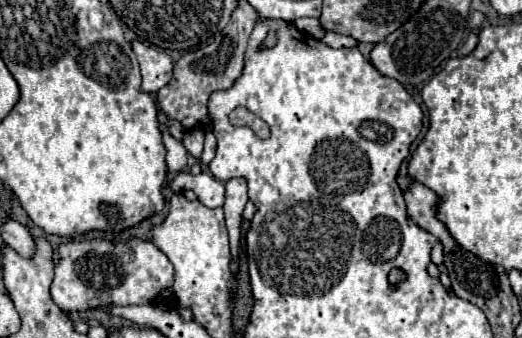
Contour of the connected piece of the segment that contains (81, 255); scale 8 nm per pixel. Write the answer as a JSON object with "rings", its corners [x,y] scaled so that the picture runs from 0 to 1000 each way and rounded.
{"rings":[[[205,704],[136,710],[113,722],[105,746],[109,746],[109,775],[105,775],[105,822],[98,840],[98,876],[121,923],[163,923],[174,911],[205,911],[213,899],[228,899],[228,905],[293,899],[297,888],[305,888],[308,864],[328,858],[331,846],[331,781],[293,716],[282,710],[247,704],[224,722]]]}

